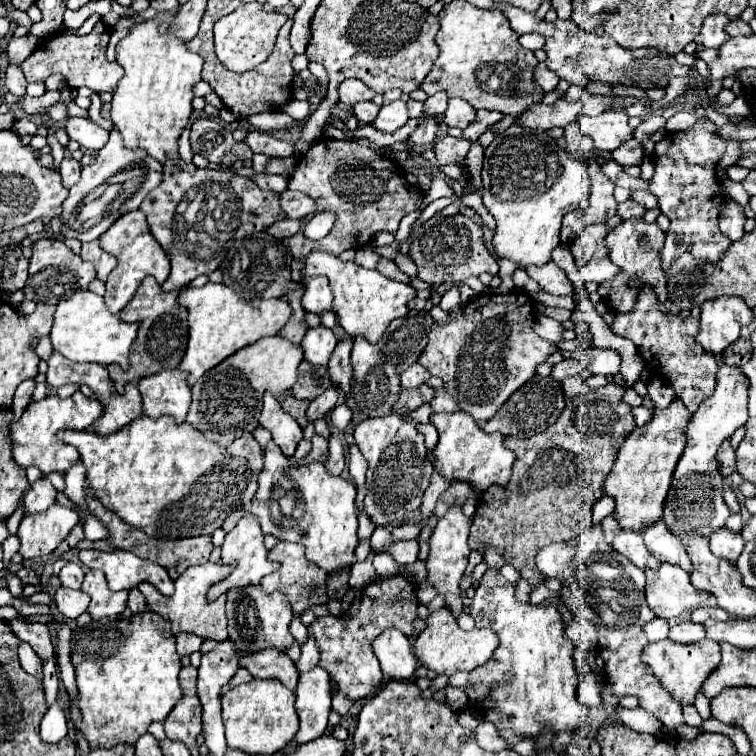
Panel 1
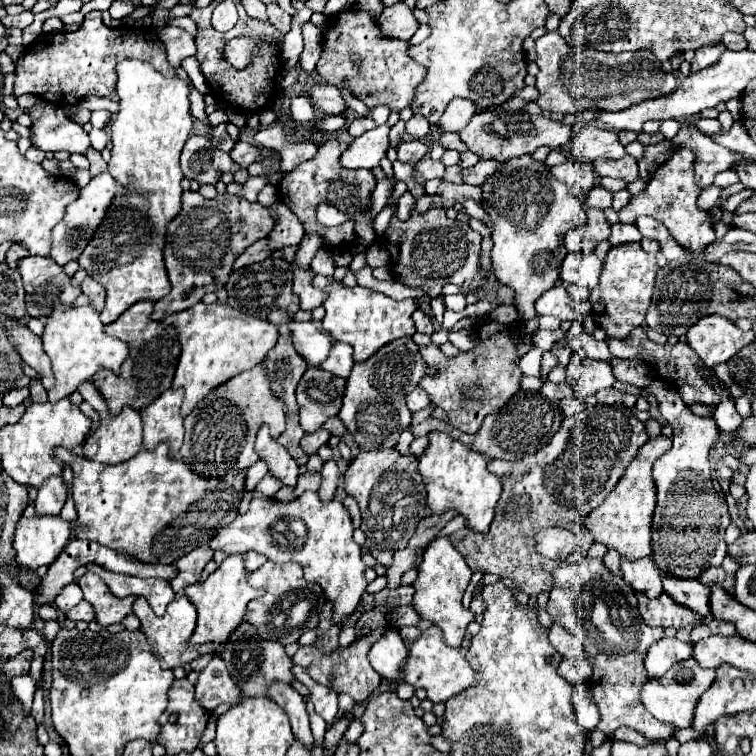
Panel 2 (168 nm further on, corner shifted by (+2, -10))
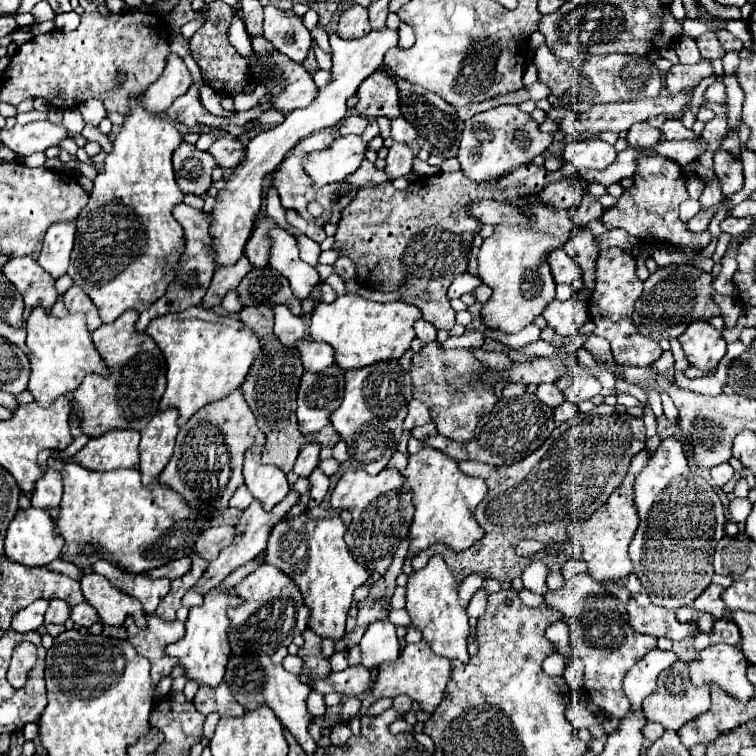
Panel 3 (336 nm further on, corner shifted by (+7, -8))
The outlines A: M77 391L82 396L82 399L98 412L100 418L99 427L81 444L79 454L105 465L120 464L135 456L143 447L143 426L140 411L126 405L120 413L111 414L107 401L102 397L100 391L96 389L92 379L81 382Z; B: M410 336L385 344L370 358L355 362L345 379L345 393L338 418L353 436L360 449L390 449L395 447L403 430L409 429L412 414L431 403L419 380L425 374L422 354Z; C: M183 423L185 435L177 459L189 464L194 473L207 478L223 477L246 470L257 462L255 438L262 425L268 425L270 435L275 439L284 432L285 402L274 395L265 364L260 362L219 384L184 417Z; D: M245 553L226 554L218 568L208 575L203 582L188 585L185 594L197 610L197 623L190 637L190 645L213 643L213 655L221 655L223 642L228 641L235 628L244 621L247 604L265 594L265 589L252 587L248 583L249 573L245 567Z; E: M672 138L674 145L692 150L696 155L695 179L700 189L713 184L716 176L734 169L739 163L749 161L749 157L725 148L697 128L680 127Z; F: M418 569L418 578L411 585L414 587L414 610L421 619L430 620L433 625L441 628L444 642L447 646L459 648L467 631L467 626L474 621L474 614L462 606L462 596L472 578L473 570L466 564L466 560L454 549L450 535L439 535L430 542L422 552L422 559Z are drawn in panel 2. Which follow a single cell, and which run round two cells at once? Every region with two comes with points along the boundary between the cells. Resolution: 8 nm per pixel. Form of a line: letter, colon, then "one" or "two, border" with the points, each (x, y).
A: one
B: two, border (418, 385), (404, 399), (407, 408), (412, 413)
C: one
D: one
E: one
F: one

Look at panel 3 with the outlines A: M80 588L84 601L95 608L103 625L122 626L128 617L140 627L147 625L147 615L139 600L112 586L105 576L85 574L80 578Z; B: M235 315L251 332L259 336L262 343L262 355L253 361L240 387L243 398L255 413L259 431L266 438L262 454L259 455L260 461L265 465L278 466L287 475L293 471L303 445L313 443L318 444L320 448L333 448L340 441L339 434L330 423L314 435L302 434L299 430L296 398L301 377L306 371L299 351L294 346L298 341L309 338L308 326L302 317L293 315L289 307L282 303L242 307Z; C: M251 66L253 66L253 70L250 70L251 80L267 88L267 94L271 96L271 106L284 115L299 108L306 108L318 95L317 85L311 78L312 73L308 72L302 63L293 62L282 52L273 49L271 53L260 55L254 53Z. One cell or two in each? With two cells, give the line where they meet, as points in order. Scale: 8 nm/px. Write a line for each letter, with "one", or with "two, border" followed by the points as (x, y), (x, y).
A: one
B: two, border (267, 306), (271, 309), (273, 315), (274, 335), (284, 345), (293, 347)
C: one

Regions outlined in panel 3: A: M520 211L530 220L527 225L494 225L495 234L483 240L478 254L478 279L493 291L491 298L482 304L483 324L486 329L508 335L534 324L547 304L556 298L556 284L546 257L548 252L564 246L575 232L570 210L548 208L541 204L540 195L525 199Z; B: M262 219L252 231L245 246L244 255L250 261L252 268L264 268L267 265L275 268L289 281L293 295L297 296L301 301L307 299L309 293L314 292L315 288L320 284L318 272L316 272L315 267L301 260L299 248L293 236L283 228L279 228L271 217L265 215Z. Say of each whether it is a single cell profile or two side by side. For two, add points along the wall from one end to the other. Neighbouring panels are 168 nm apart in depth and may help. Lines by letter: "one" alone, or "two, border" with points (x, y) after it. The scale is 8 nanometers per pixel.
A: one
B: two, border (275, 225), (268, 231), (270, 239), (268, 251), (269, 264)

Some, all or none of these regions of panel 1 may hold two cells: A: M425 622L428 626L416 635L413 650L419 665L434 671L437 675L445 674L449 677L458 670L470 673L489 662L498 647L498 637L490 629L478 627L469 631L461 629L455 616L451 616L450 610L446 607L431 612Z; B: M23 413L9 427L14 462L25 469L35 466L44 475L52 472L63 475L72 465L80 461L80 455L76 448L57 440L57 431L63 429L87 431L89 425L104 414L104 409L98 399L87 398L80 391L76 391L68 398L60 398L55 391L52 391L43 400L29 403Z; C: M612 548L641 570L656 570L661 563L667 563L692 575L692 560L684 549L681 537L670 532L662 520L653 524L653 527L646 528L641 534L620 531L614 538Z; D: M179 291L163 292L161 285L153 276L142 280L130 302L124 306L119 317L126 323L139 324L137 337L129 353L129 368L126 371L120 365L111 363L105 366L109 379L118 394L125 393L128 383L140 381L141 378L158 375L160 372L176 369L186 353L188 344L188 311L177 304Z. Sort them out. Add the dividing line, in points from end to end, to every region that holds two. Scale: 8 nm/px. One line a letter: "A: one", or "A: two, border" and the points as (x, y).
A: one
B: one
C: two, border (641, 534), (642, 542), (646, 549), (660, 563)
D: one

